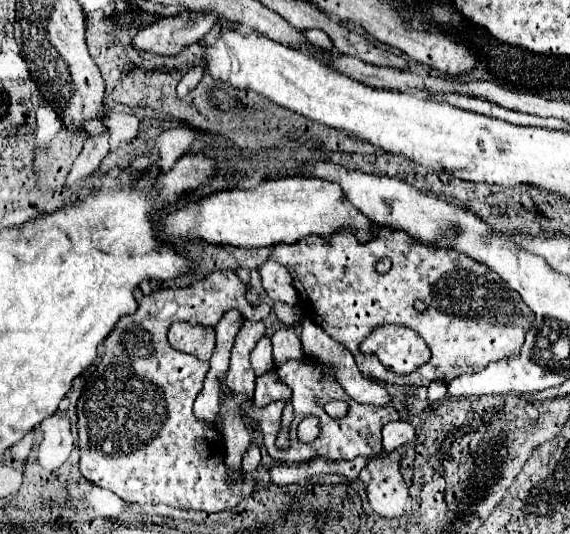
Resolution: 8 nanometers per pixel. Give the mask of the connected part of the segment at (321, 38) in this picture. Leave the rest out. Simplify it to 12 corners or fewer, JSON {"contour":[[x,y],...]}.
{"contour":[[310,29],[305,32],[309,42],[333,49],[330,38],[321,30]]}

